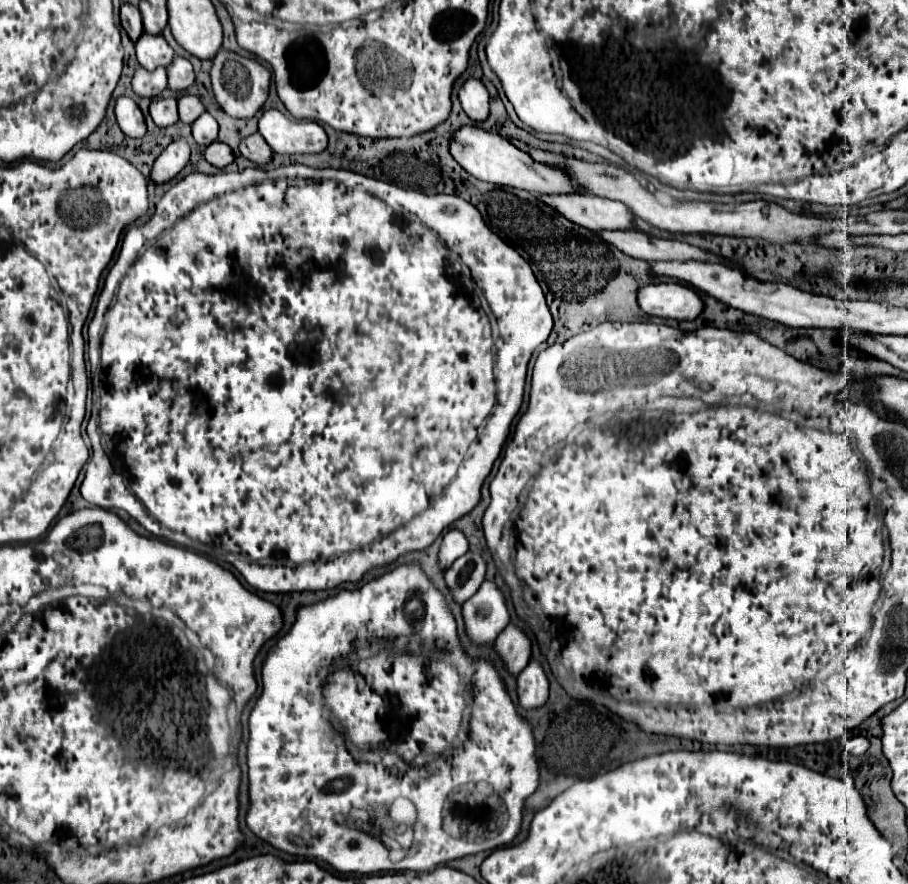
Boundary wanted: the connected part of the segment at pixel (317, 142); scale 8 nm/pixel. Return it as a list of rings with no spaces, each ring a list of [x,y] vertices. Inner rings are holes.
[[[266,109],[258,121],[258,133],[276,153],[322,153],[328,145],[326,131],[316,121],[290,119],[278,109]]]

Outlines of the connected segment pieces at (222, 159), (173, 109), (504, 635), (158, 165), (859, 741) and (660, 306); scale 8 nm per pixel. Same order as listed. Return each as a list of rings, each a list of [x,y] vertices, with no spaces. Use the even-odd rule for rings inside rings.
[[[216,141],[214,145],[206,147],[204,149],[204,159],[216,167],[226,167],[234,161],[234,155],[232,155],[232,149],[226,145],[226,143],[220,143]]]
[[[156,97],[150,103],[150,115],[158,127],[170,127],[178,121],[178,107],[174,97]]]
[[[508,625],[496,637],[496,651],[506,661],[508,671],[518,675],[528,665],[528,659],[530,659],[530,639],[528,639],[528,635],[520,627]]]
[[[182,137],[174,139],[162,151],[162,155],[156,159],[150,179],[156,181],[156,183],[170,181],[172,177],[176,177],[184,169],[184,165],[188,163],[188,159],[190,159],[190,145],[188,145],[188,141],[182,139]]]
[[[862,735],[852,737],[852,739],[848,741],[848,751],[850,751],[852,755],[862,755],[862,753],[866,753],[868,747],[870,747],[870,743],[868,743],[868,739],[862,737]]]
[[[650,283],[638,287],[638,307],[660,319],[696,319],[702,311],[702,301],[694,289],[680,283]]]

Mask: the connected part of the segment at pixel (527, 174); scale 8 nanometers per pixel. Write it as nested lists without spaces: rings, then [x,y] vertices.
[[[462,125],[458,127],[448,143],[448,149],[452,157],[460,163],[462,169],[466,169],[470,175],[474,175],[480,181],[488,181],[494,185],[508,185],[532,193],[574,193],[570,179],[566,173],[558,167],[548,167],[542,163],[532,161],[526,153],[516,149],[512,143],[506,143],[504,137],[498,133],[486,131],[478,125]]]

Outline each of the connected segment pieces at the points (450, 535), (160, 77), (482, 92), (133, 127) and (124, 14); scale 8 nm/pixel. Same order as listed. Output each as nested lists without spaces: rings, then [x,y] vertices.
[[[452,529],[444,535],[442,547],[440,547],[440,565],[448,569],[460,555],[468,551],[468,539],[460,529]]]
[[[144,67],[136,69],[134,73],[134,79],[132,79],[132,87],[134,87],[134,93],[142,95],[142,97],[156,97],[160,95],[168,85],[168,79],[166,79],[166,69],[164,67],[158,67],[154,71],[146,71]]]
[[[468,77],[466,83],[460,87],[458,91],[458,99],[462,103],[462,109],[466,111],[466,115],[480,123],[488,117],[488,101],[490,101],[490,95],[488,95],[488,89],[484,87],[484,83],[476,77]]]
[[[120,95],[116,99],[116,119],[120,129],[128,135],[128,137],[142,137],[146,133],[146,123],[144,123],[144,115],[138,107],[138,103],[128,97],[128,95]]]
[[[122,3],[122,7],[120,7],[120,23],[122,23],[122,27],[126,29],[126,33],[130,35],[132,41],[136,41],[144,31],[142,29],[142,17],[140,17],[140,11],[138,11],[136,5]]]

